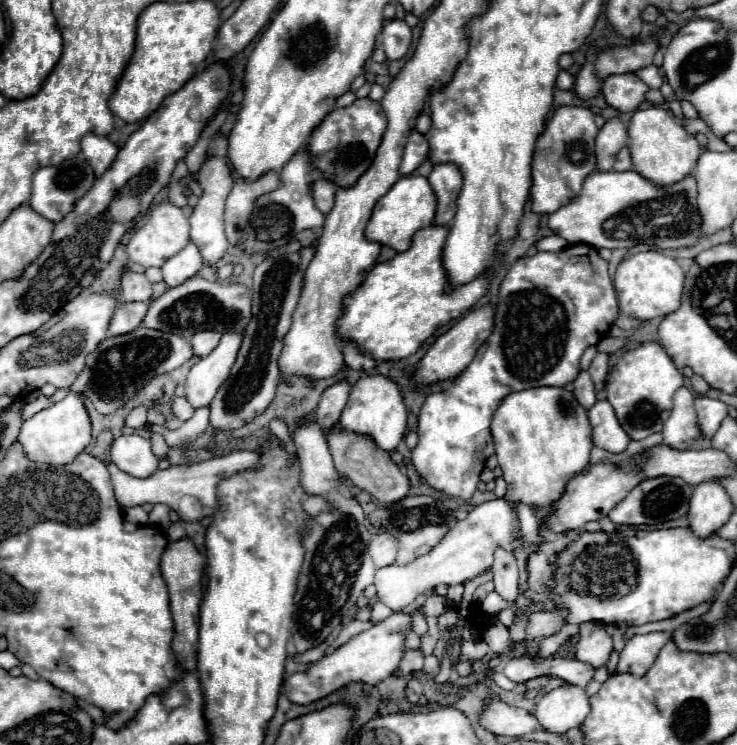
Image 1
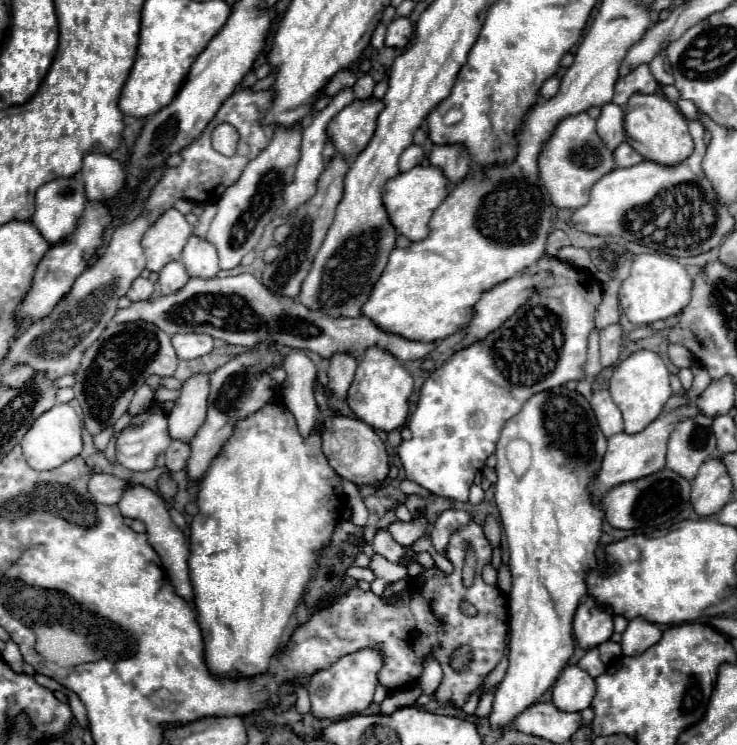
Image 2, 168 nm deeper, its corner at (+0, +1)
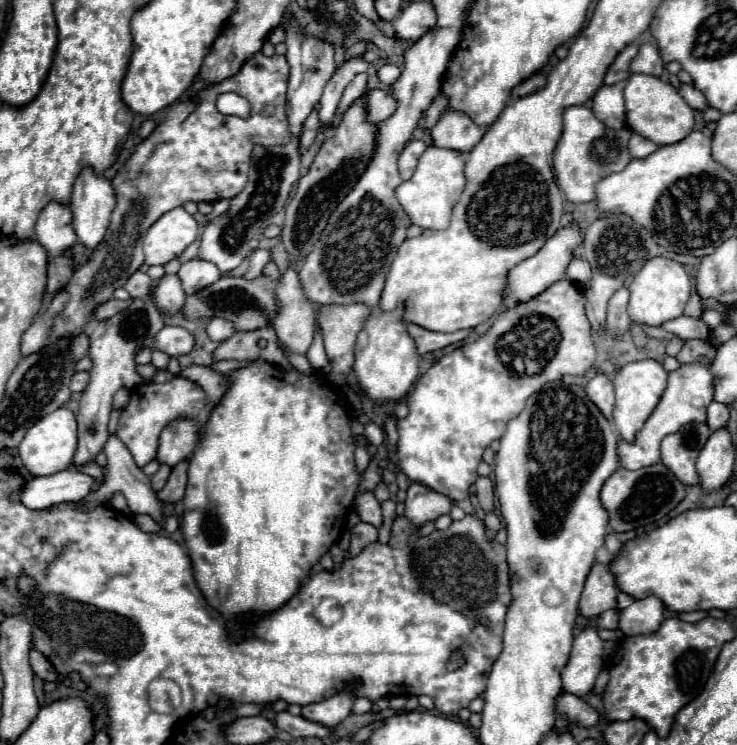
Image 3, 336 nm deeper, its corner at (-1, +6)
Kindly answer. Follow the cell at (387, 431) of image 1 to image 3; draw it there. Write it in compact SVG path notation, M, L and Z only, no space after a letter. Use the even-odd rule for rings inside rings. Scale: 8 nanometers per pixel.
M399 304L395 310L381 310L377 314L369 314L363 330L357 334L353 370L359 388L377 404L403 398L419 374L419 352L415 340L407 334L407 322L403 320L403 314L403 304Z

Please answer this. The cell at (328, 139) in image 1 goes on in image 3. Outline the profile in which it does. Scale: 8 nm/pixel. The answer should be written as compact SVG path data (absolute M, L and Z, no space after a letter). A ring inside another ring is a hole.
M385 90L367 92L367 120L371 124L379 124L387 120L395 110L397 110L397 102L391 92L385 92Z

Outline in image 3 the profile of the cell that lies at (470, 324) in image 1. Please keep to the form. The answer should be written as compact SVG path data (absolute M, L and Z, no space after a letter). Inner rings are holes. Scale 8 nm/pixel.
M571 222L563 228L559 228L547 242L545 246L531 258L523 260L519 266L515 266L509 272L509 286L507 286L507 294L505 294L505 302L503 302L503 310L517 306L517 302L527 302L531 298L535 298L537 294L541 294L543 290L547 290L551 284L555 284L557 280L565 278L565 268L573 258L573 250L583 242L583 234L581 228Z

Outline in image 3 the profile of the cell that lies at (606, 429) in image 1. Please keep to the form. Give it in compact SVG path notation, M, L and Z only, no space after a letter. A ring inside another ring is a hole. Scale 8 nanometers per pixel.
M597 374L589 380L585 388L587 396L595 402L595 406L603 412L607 420L611 420L613 412L613 402L615 402L615 392L613 392L613 382L605 374Z

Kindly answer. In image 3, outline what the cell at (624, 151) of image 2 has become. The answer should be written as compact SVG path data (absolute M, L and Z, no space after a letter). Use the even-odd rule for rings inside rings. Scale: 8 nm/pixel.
M633 134L631 140L629 140L629 152L633 158L647 158L649 154L653 154L659 146L639 134Z

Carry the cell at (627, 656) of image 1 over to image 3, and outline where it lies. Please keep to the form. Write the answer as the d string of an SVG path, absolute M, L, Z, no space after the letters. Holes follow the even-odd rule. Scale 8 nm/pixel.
M655 596L635 600L629 608L621 610L619 628L625 636L653 634L663 622L663 602Z

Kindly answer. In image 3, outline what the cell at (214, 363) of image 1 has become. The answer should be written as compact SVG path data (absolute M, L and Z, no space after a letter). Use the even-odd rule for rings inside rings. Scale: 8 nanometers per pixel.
M177 420L169 424L159 438L157 462L167 466L177 466L181 460L189 458L197 446L201 424L195 420Z

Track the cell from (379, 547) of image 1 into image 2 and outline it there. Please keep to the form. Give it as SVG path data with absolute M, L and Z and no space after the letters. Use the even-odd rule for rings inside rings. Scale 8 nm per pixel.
M414 519L414 521L410 521L410 523L396 521L396 523L392 523L392 525L388 527L392 539L394 539L396 543L404 545L404 547L410 547L414 541L418 541L418 539L422 537L424 529L426 529L424 519Z

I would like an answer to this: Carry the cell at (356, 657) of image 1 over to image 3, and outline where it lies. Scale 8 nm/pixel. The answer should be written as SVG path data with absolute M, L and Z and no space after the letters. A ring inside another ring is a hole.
M345 690L323 702L313 702L303 706L301 716L321 726L335 728L339 722L343 722L351 714L351 706L353 706L353 696L349 694L349 690Z

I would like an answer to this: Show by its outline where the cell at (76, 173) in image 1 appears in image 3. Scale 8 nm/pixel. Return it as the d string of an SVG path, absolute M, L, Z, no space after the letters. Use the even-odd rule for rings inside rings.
M49 202L37 218L35 240L47 250L49 258L71 250L77 240L71 228L71 208L59 202Z

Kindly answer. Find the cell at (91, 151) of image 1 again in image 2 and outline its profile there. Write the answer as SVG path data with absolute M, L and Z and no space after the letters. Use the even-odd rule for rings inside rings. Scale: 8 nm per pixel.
M88 153L80 171L90 201L110 201L124 185L124 169L118 159L106 153Z

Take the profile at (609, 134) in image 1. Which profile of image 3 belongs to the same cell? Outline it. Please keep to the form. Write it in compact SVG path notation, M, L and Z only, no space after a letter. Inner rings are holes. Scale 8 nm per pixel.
M619 84L615 86L601 86L593 96L593 114L613 130L625 126L625 104L623 104L623 90Z

